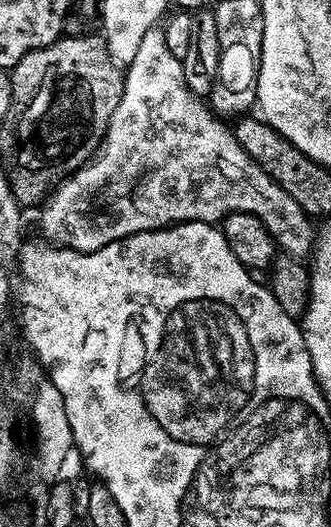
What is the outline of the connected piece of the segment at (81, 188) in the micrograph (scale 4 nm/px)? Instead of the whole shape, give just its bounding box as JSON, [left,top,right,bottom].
[40,27,314,258]

